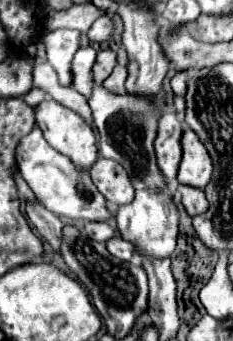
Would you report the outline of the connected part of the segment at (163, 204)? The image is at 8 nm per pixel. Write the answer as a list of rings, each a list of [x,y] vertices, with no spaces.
[[[103,85],[93,89],[89,99],[89,107],[93,111],[93,121],[99,131],[99,149],[101,155],[113,159],[125,167],[131,175],[131,183],[135,187],[135,199],[129,205],[117,207],[117,231],[123,239],[137,245],[141,255],[151,257],[169,257],[175,249],[177,233],[179,233],[179,213],[173,203],[173,193],[169,191],[163,173],[157,167],[153,141],[157,137],[157,121],[161,117],[161,109],[165,107],[165,91],[151,99],[143,95],[115,95],[107,91]]]

